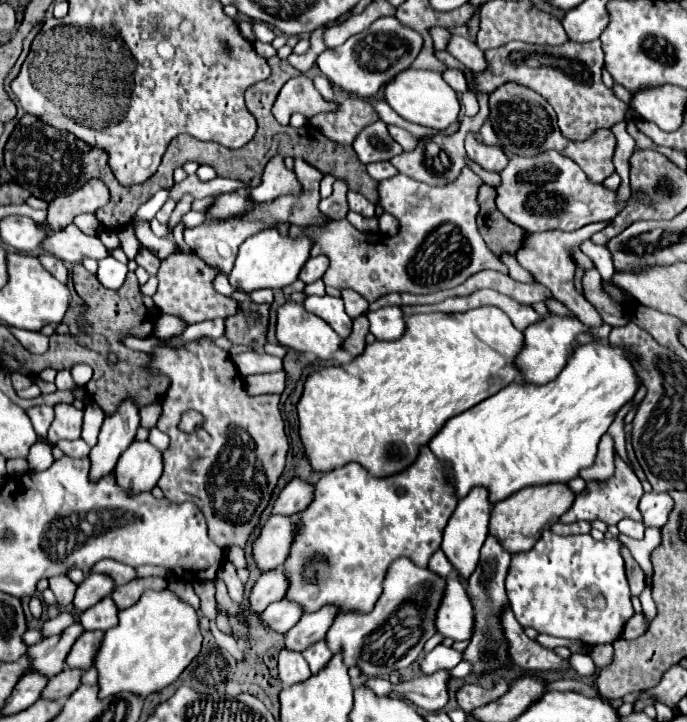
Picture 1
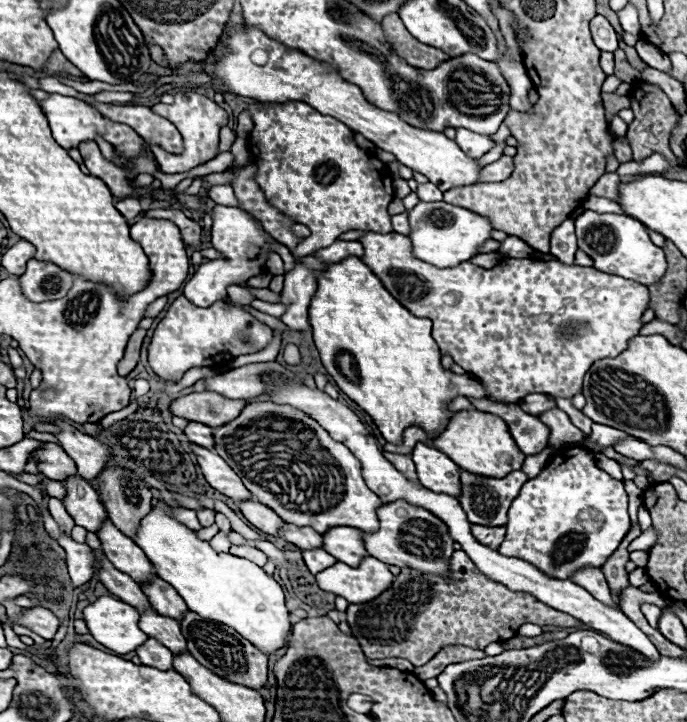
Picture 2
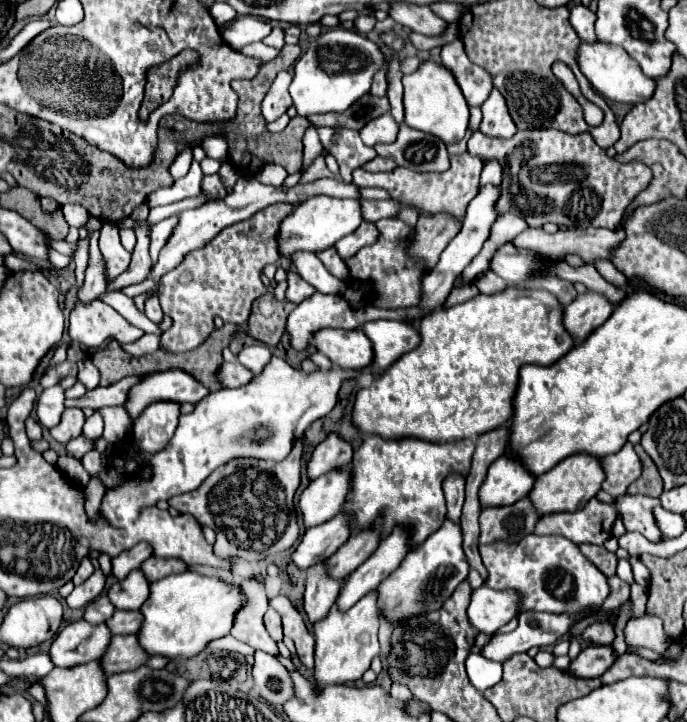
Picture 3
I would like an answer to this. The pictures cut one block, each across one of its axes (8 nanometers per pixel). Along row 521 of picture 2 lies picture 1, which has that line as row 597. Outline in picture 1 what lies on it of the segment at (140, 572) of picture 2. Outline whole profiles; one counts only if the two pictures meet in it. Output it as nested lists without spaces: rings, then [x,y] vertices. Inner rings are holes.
[[[106,596],[96,606],[88,608],[86,612],[80,614],[80,624],[82,624],[84,630],[102,630],[102,632],[106,632],[108,628],[118,624],[118,608],[112,602],[112,598]]]

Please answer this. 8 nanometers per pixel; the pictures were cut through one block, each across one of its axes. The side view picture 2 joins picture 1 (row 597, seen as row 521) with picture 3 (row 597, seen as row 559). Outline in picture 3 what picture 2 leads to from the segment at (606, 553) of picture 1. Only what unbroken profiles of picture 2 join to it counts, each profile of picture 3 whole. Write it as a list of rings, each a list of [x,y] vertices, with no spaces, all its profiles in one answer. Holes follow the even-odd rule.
[[[528,534],[518,544],[490,544],[480,548],[488,570],[488,586],[494,590],[516,590],[520,594],[520,612],[550,612],[580,616],[602,608],[610,596],[608,578],[562,536]]]

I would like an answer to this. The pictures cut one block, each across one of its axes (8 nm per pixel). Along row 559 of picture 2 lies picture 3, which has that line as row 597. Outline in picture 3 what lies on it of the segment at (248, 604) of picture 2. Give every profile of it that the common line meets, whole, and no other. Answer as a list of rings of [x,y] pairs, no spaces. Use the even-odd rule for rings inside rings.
[[[182,572],[150,584],[150,596],[142,604],[142,626],[138,630],[138,644],[148,656],[164,656],[168,660],[190,660],[198,656],[208,642],[230,632],[236,610],[242,606],[244,594],[238,586],[226,586],[218,578],[200,576],[196,572]]]

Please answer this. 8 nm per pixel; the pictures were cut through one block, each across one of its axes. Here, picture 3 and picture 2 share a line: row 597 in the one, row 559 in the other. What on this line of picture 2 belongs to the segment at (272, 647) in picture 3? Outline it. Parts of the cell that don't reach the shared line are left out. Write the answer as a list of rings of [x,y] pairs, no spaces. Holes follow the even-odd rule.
[[[232,546],[232,548],[230,548],[230,554],[234,554],[234,556],[244,556],[246,560],[252,560],[252,562],[258,564],[258,566],[264,566],[264,564],[266,564],[266,554],[260,552],[258,548],[252,548],[252,546]]]

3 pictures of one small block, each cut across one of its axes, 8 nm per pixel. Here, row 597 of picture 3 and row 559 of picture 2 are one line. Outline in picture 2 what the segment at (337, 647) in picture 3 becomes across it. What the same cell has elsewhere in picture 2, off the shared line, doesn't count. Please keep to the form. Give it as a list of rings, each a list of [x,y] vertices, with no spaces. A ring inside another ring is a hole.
[[[372,556],[364,558],[358,568],[336,562],[332,568],[316,574],[318,586],[326,592],[346,598],[350,604],[364,604],[380,596],[392,586],[392,572],[388,566]]]

